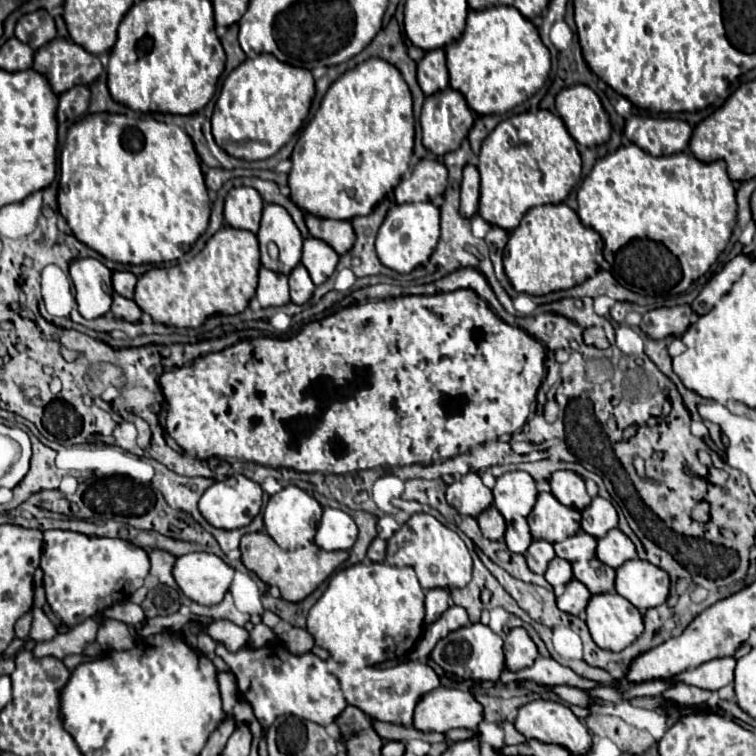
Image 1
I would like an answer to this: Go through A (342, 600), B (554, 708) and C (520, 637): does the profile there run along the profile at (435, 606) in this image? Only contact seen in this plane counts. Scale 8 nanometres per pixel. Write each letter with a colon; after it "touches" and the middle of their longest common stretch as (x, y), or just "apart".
A: touches (424, 607)
B: apart
C: apart

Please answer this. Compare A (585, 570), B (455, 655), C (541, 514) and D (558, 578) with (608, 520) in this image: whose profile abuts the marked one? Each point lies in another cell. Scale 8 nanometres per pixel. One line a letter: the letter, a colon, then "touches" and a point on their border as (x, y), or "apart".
A: apart
B: apart
C: touches (580, 519)
D: apart

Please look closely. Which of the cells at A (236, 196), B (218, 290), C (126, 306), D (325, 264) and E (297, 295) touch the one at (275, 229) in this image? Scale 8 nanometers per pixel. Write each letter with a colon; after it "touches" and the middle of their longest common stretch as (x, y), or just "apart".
A: touches (260, 218)
B: touches (258, 249)
C: apart
D: touches (302, 249)
E: touches (293, 268)

